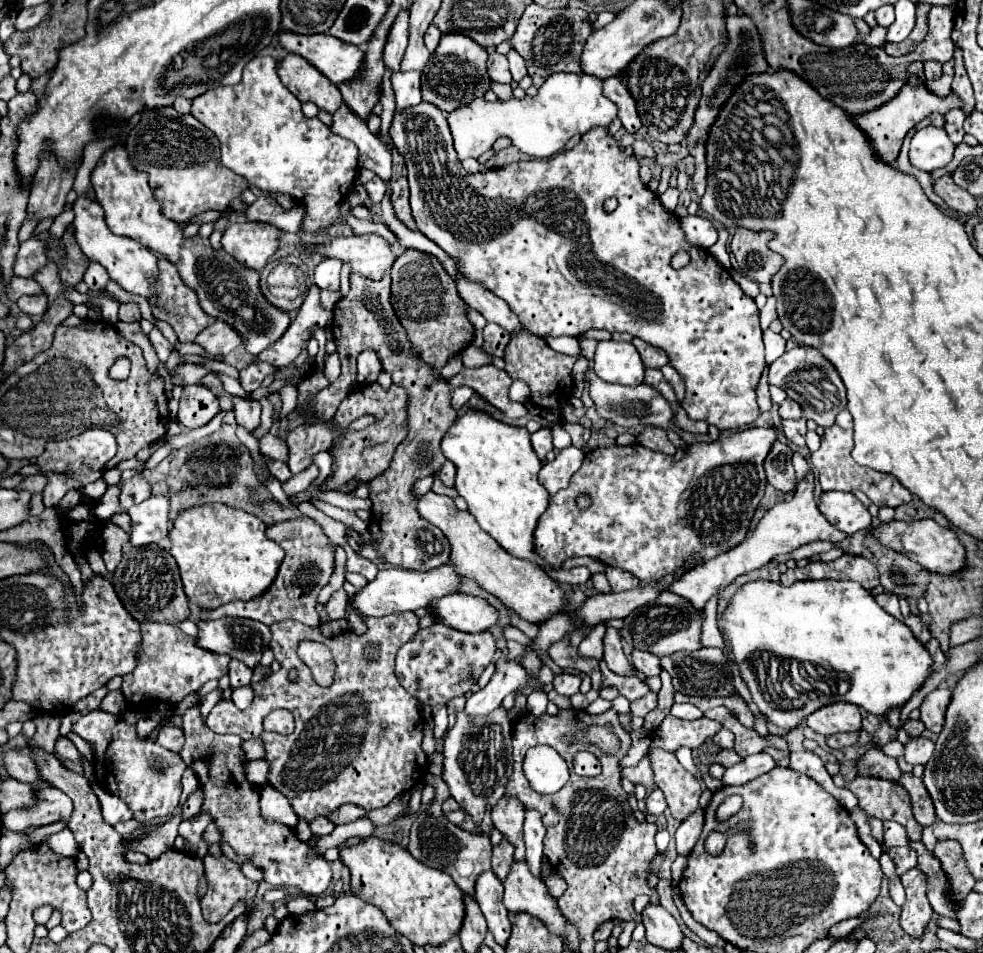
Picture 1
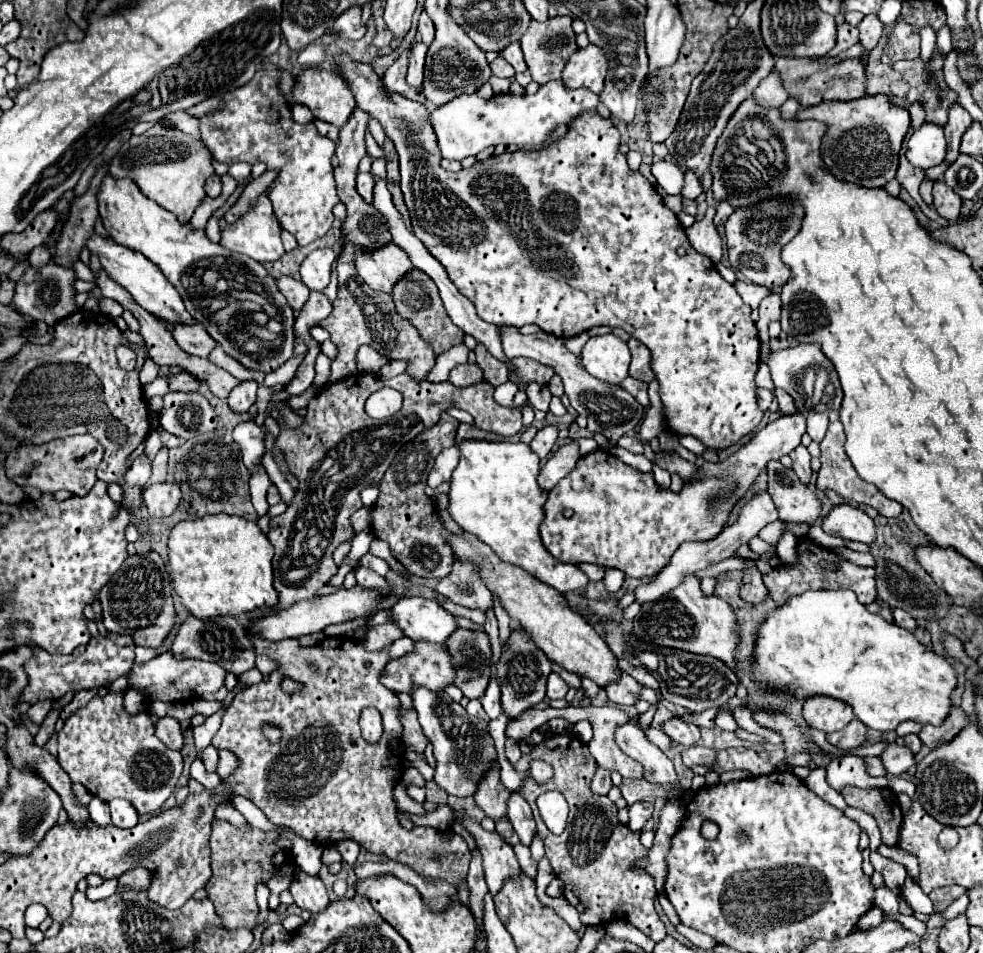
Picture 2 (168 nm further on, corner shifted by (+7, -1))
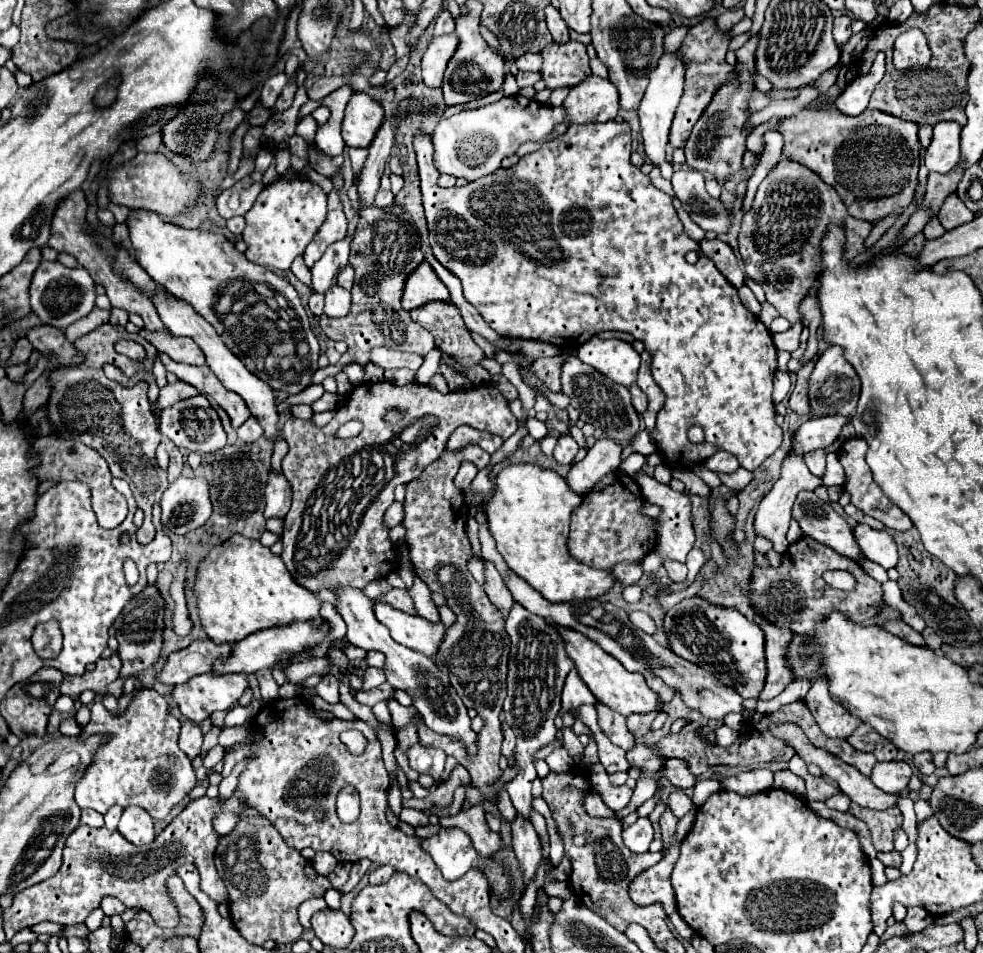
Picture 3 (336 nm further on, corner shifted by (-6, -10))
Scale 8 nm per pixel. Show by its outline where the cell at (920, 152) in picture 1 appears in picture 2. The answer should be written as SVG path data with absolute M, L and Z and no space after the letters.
M924 123L908 139L906 159L914 167L920 167L926 171L934 165L940 165L944 157L946 157L946 137L942 133L942 127L934 123Z

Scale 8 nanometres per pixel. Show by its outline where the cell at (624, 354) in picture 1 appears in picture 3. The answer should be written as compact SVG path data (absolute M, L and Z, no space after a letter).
M593 336L579 346L579 358L623 386L631 386L637 378L639 354L623 340L601 340Z

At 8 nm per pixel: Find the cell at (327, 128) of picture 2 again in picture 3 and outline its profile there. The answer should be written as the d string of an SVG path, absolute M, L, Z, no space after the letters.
M349 148L349 156L351 156L351 166L353 166L353 182L359 178L363 164L367 160L369 150L359 150L359 148Z

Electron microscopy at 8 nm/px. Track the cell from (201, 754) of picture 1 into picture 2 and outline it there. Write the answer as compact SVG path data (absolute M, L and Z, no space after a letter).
M300 873L300 879L294 879L290 885L290 893L294 903L300 909L308 909L310 913L320 913L330 903L326 887L318 875Z

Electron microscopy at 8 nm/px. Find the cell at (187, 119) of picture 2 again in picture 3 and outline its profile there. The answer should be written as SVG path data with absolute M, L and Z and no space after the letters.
M245 176L233 188L221 192L221 196L217 198L217 210L221 218L229 220L233 216L245 216L251 210L263 186L263 182L255 182L251 176Z

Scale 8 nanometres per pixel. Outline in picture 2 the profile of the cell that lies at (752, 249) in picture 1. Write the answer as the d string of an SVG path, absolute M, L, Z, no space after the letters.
M768 199L754 207L736 209L724 223L728 257L734 273L740 279L764 285L768 289L784 285L786 279L790 277L790 269L786 269L786 265L782 263L780 249L798 233L800 219L802 219L802 207L782 199Z

